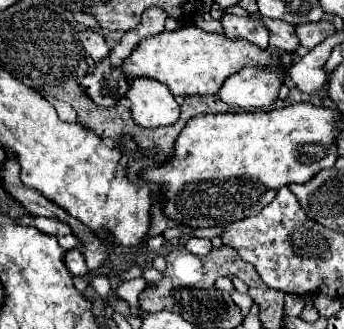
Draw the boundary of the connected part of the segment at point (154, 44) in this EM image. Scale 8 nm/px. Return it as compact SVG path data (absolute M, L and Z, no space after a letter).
M184 25L172 33L164 31L146 37L138 43L134 53L122 65L126 79L148 77L168 85L174 95L216 95L222 83L236 71L248 65L268 65L276 67L280 51L278 49L258 49L244 39L228 39L224 35L206 33L196 25Z

